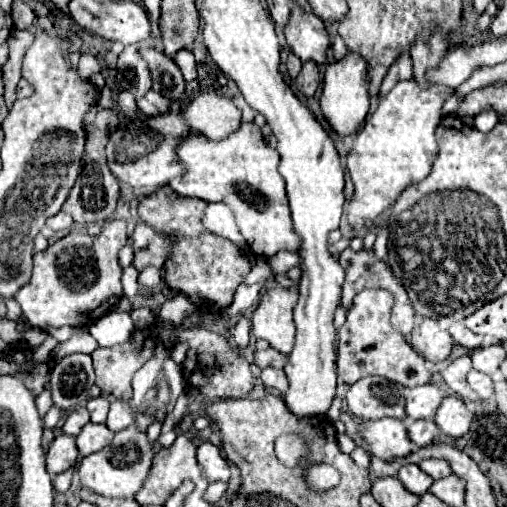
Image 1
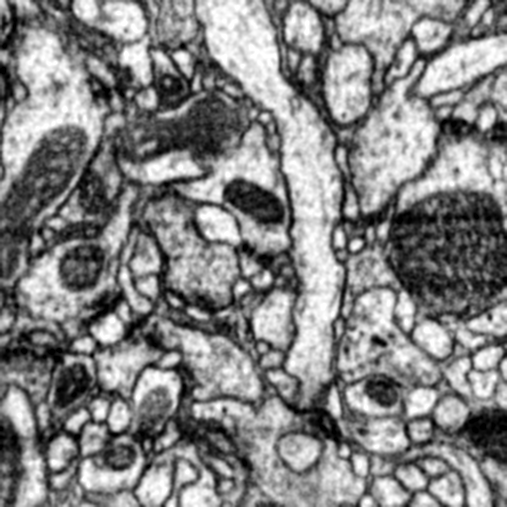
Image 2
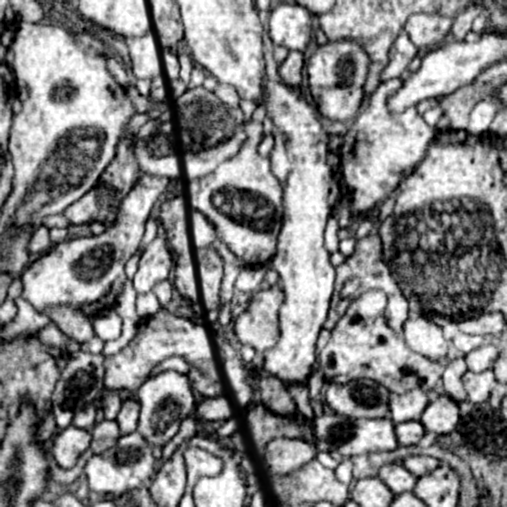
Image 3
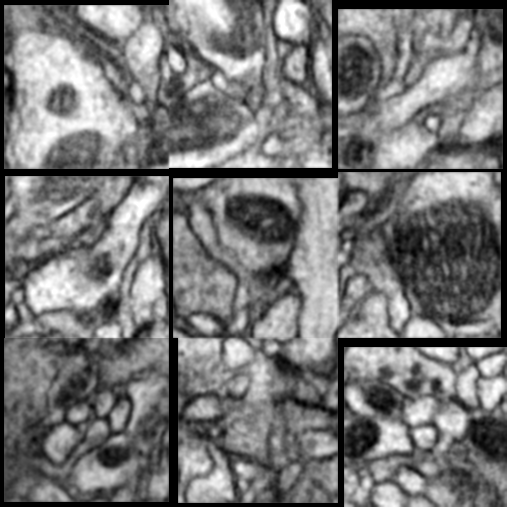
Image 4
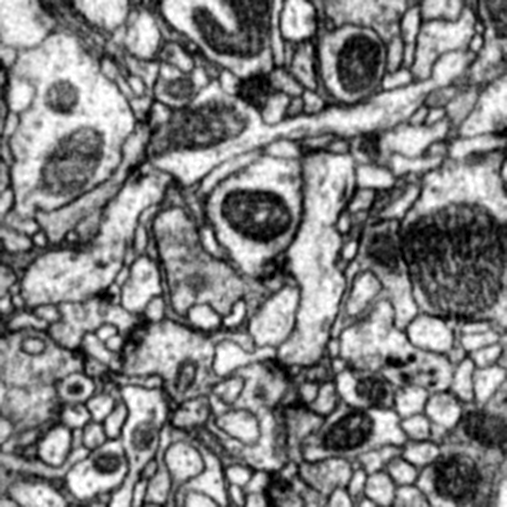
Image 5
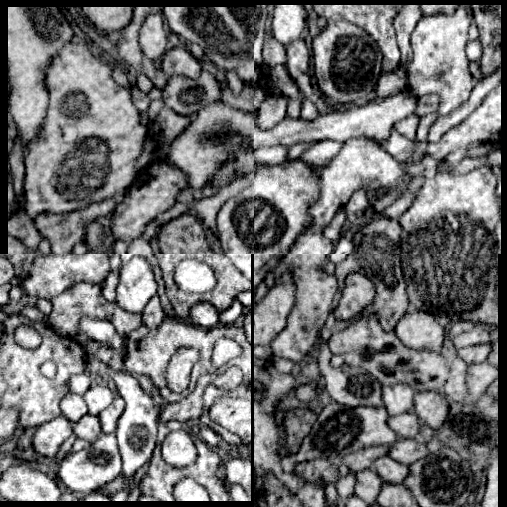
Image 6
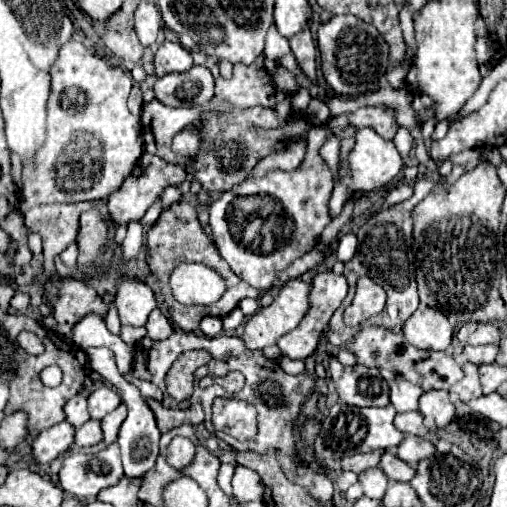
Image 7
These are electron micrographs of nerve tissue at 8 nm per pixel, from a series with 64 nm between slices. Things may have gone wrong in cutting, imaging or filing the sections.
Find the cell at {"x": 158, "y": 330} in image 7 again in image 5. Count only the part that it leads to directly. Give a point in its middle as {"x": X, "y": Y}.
{"x": 155, "y": 313}

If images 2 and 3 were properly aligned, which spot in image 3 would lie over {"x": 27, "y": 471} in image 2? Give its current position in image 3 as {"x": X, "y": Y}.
{"x": 37, "y": 469}

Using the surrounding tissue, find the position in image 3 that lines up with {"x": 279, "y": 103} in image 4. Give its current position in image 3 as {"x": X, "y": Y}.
{"x": 274, "y": 107}

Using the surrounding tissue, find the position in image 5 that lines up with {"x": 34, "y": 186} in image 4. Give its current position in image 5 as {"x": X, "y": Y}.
{"x": 29, "y": 179}

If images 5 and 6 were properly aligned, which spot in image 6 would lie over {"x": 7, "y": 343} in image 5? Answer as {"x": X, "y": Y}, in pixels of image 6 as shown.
{"x": 4, "y": 336}

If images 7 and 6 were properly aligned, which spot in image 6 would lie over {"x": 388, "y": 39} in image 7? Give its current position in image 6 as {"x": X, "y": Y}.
{"x": 382, "y": 43}

